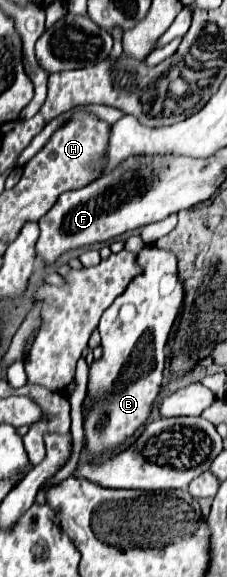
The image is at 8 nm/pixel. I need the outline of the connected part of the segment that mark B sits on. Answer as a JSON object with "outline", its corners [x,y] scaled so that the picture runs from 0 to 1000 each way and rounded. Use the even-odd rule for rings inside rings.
{"outline":[[[630,426],[612,437],[612,454],[639,461],[639,475],[604,478],[568,503],[498,523],[463,537],[436,558],[436,575],[445,575],[445,600],[454,600],[454,620],[410,627],[392,634],[392,683],[410,686],[410,704],[374,718],[374,763],[383,763],[383,780],[410,787],[445,787],[463,780],[507,776],[586,749],[648,731],[665,707],[700,686],[700,672],[718,662],[718,627],[727,627],[727,593],[753,572],[762,555],[780,551],[797,530],[806,530],[806,489],[780,478],[780,444],[753,433],[718,433],[692,426]]]}

